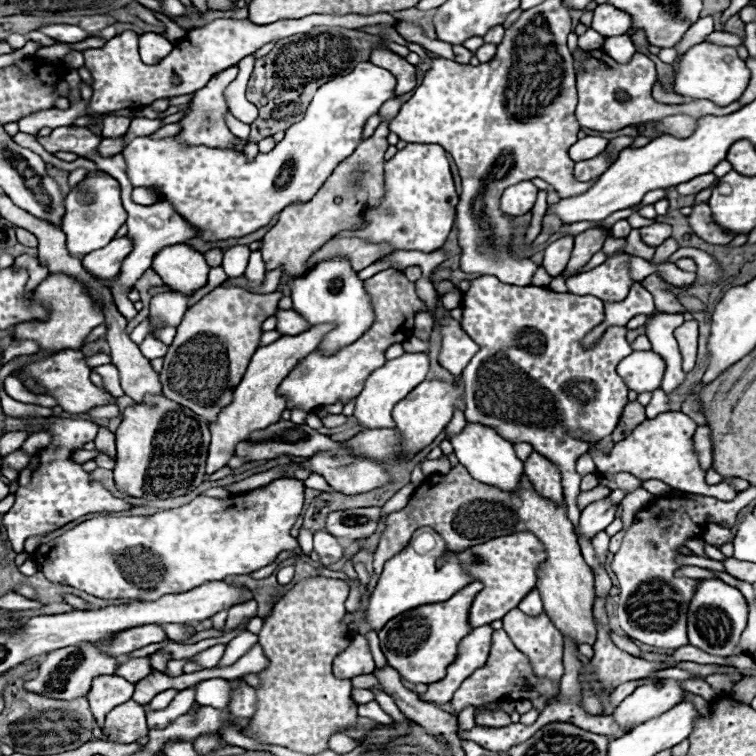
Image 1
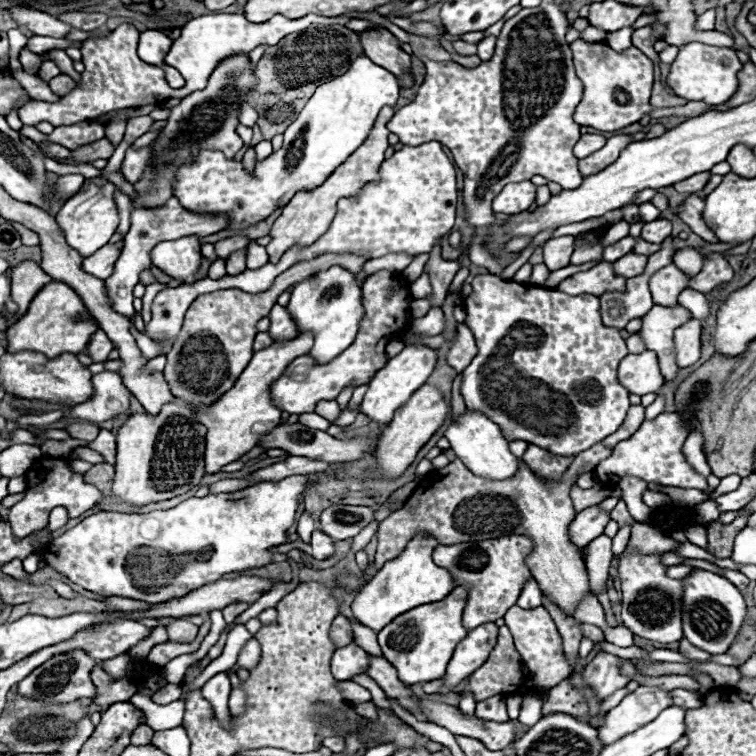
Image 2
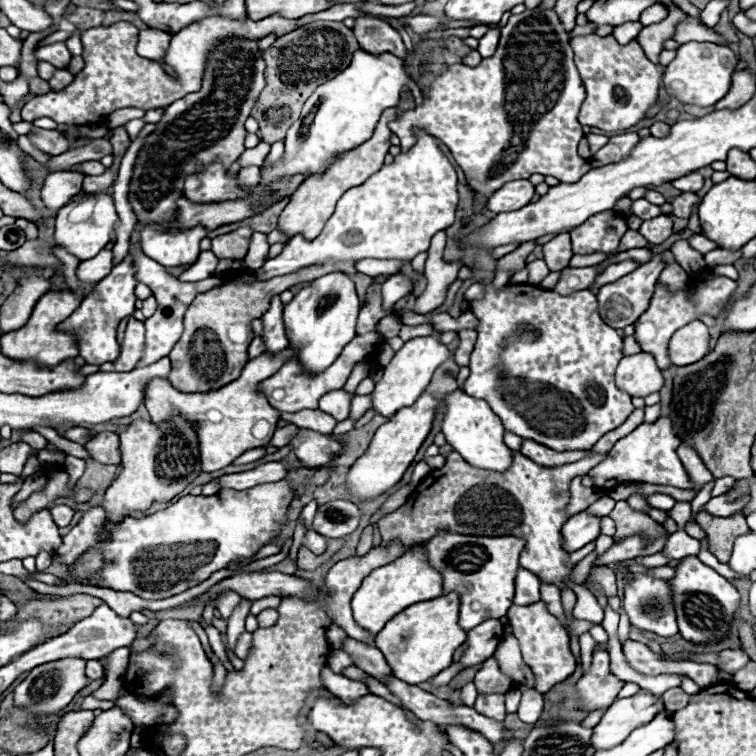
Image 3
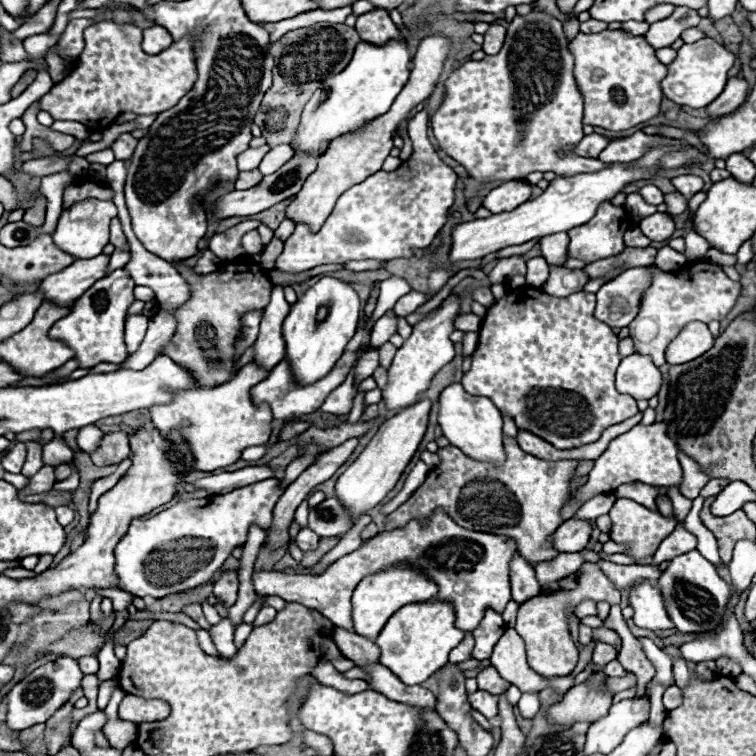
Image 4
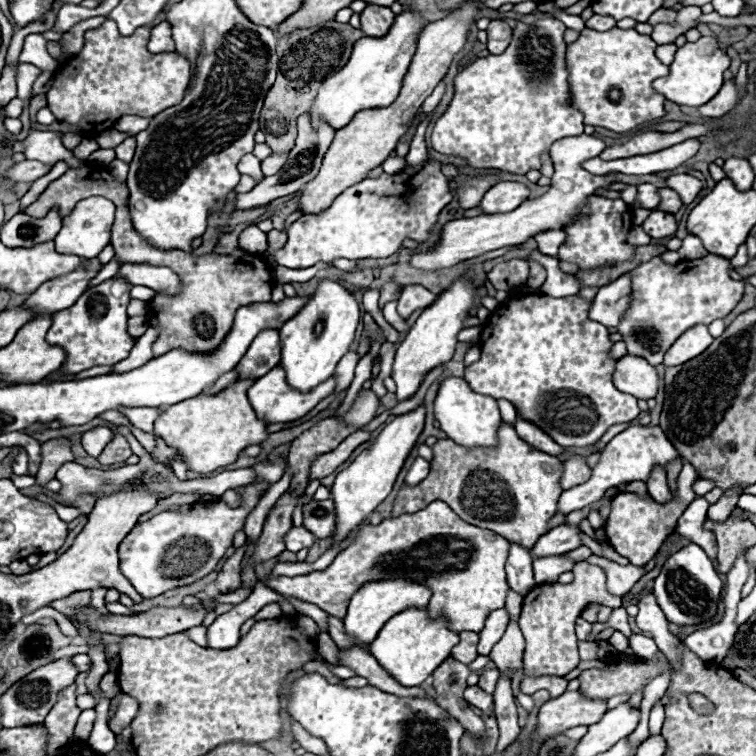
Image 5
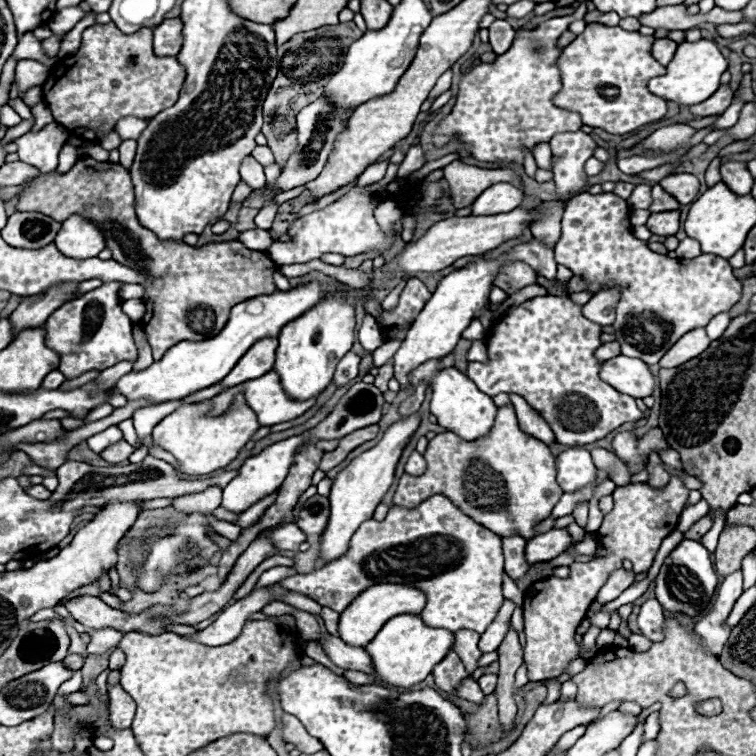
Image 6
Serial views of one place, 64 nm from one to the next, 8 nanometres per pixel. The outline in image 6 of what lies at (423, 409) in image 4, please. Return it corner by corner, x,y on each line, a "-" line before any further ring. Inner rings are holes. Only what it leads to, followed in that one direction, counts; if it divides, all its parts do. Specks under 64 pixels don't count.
412,414
408,418
394,422
384,432
382,440
374,448
356,456
342,472
338,472
338,476
332,484
332,490
330,490
330,520
322,534
322,546
320,546
322,562
330,562
330,560
336,560
338,556
342,556
348,550
350,538
358,530
358,526
372,518
374,508
382,502
384,494
392,486
394,472
396,472
398,460
402,456
402,450
406,448
406,444
410,442
410,438
418,430
418,426
420,426
420,414

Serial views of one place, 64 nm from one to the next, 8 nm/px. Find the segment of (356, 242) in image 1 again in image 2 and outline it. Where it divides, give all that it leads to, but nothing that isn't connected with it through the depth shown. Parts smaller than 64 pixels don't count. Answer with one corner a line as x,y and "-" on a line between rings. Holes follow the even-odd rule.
320,254
320,258
312,258
312,262
298,262
296,266
292,266
292,270
280,274
274,280
272,288
264,294
250,294
238,288
228,288
196,298
186,312
182,324
184,328
180,330
172,350
166,354
168,362
164,368
164,378
172,396
190,406
210,406
212,402
222,398
222,394
226,394
230,386
240,378
244,366
248,366
248,360
254,354
252,344
258,334
256,322
270,314
282,292
286,292
292,284
312,278
320,270
326,270
334,264
340,264
346,270
358,274
368,260
368,256
358,254

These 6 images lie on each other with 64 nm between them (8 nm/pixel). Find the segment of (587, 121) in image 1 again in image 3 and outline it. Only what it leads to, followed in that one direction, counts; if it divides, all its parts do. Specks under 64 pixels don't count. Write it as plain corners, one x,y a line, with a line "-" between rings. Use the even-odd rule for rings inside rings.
576,36
570,40
574,50
574,62
578,74
586,86
586,100
580,106
578,122
582,126
594,126
606,132
626,130
640,120
658,98
658,86
662,72
650,62
636,40
626,46
620,46
612,36

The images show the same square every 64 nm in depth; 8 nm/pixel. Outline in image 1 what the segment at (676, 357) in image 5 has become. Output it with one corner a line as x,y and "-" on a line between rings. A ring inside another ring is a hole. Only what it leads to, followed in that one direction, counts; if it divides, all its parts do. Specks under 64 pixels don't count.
690,320
684,322
674,330
674,338
678,340
680,352
682,352
682,368
684,372
690,372
696,364
696,346
698,346
698,322

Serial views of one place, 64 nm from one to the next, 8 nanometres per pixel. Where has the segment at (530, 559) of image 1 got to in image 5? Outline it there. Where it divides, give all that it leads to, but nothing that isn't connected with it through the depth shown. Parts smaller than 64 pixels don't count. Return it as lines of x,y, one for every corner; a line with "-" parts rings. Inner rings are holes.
436,500
428,508
416,512
416,514
402,514
398,518
388,518
380,522
378,526
364,526
360,530
360,536
352,546
348,546
342,554
336,556
336,560
322,572
310,572
302,576
270,576
266,580
260,580
266,588
298,598
308,604
316,604
326,614
344,620
348,604
352,594
370,580
382,580
382,578
394,578
402,576
420,584
426,584
432,588
432,598
428,604
428,612
432,616
446,616
448,626
456,632
480,632
484,626
484,618
492,612
504,606
506,594
508,594
508,582
506,582
506,558
508,558
508,546
510,542
502,536
496,536
490,530
476,528
472,524
462,522
448,504

